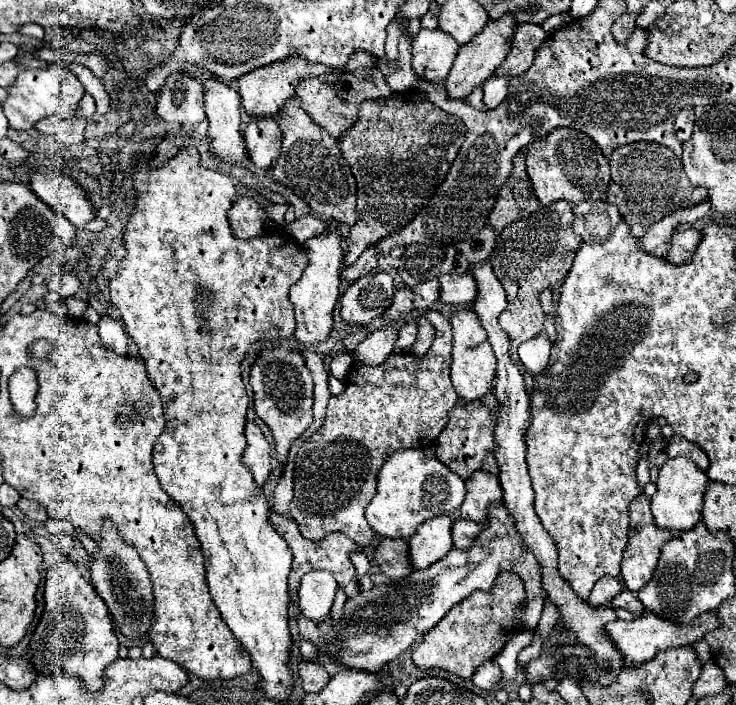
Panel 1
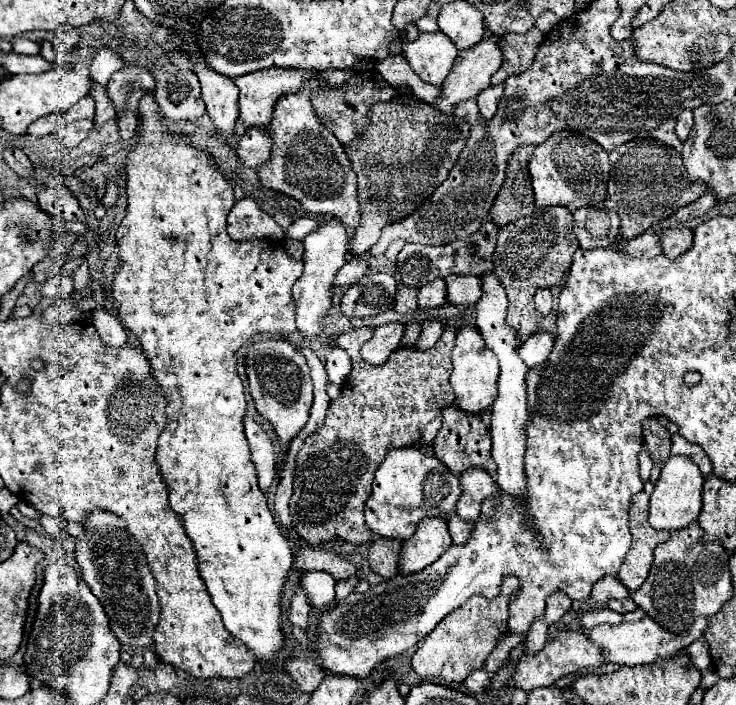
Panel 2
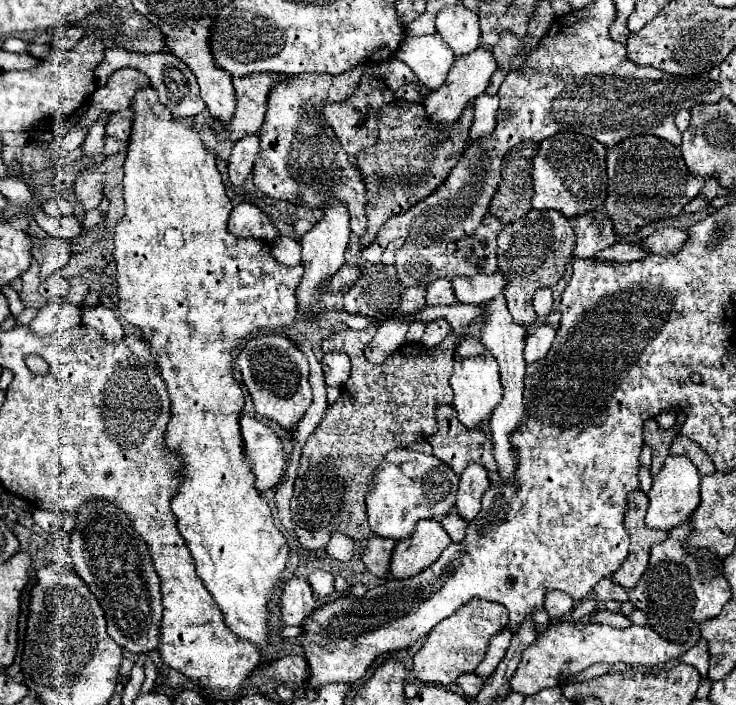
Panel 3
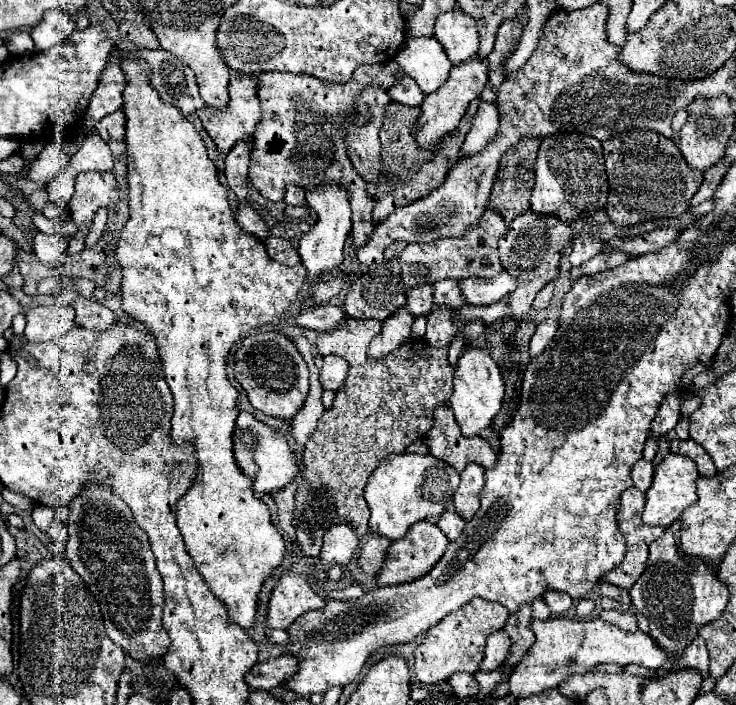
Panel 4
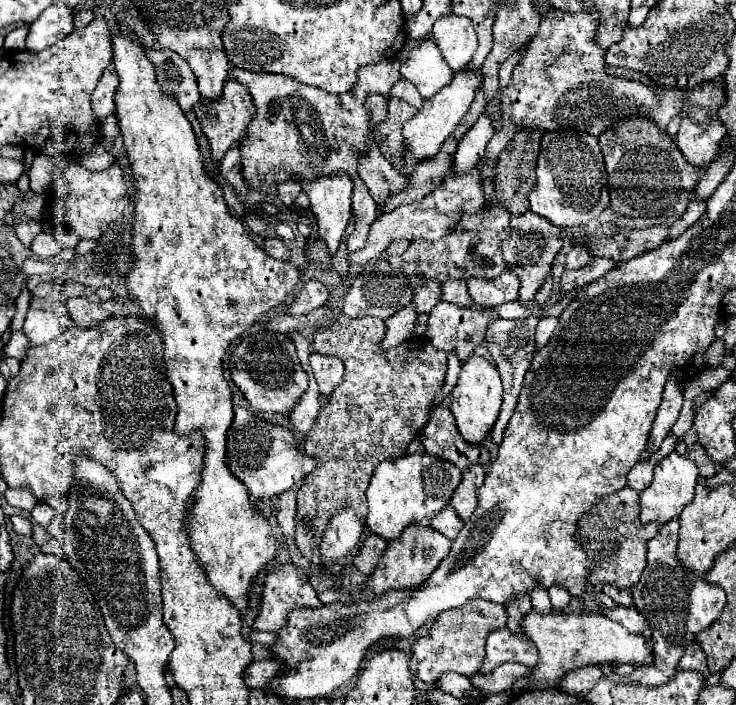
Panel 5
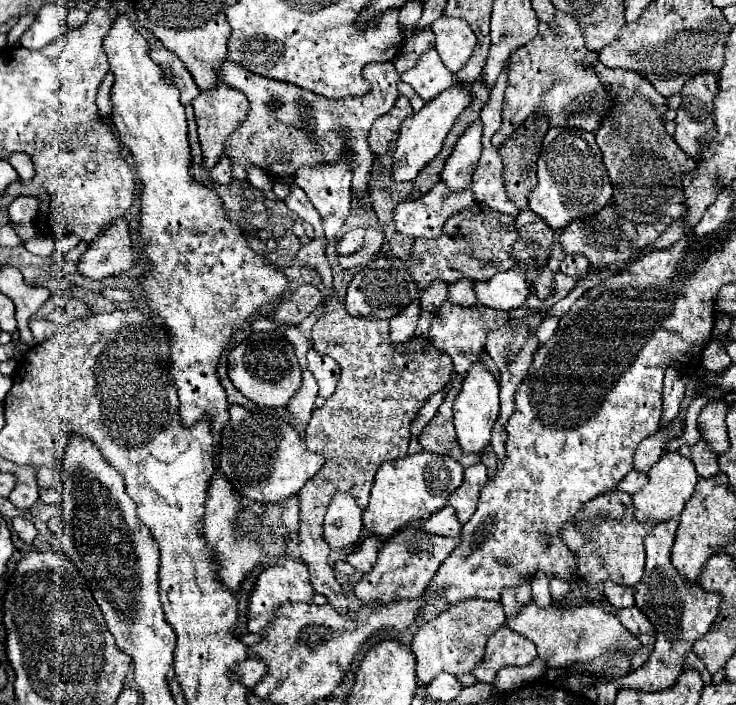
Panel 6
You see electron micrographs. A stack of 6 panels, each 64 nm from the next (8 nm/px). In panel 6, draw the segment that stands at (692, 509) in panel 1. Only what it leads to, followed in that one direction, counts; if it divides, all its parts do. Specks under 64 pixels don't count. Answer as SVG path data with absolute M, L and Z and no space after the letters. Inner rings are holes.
M678 452L664 454L648 472L648 484L632 494L634 518L638 522L646 522L646 520L664 522L670 518L678 518L680 512L684 510L686 500L690 500L696 482L698 482L698 474L694 472L694 464L688 458L680 456Z

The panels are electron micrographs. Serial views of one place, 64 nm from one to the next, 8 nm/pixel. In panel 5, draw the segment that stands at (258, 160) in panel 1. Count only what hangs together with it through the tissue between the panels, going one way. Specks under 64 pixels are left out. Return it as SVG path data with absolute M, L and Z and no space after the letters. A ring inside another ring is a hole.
M230 148L224 158L220 160L220 166L218 166L218 172L220 176L236 188L238 194L246 194L248 188L242 180L242 174L240 174L240 150L238 148Z

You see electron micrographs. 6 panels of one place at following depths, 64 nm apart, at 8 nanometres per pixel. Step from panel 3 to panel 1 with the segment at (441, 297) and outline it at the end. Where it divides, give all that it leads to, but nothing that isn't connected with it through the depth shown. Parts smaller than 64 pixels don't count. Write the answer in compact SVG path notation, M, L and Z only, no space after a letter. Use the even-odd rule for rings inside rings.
M426 280L412 288L414 294L414 308L430 310L440 296L440 282L438 280Z

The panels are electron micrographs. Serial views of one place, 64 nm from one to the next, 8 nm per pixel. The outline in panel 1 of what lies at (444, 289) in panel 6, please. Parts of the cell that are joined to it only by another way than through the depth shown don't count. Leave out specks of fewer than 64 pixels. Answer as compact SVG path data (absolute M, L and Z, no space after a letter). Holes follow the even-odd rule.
M404 286L404 288L398 288L396 294L394 294L394 300L392 300L392 306L386 310L386 314L392 318L392 320L404 320L410 312L412 312L412 288Z

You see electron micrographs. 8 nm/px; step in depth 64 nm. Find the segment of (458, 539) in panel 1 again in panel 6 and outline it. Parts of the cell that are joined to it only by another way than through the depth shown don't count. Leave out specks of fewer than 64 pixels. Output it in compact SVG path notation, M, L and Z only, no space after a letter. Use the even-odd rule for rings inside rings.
M446 504L440 512L434 512L430 518L426 518L420 524L420 530L428 534L438 534L438 536L458 536L462 530L462 524L456 520L454 508Z

